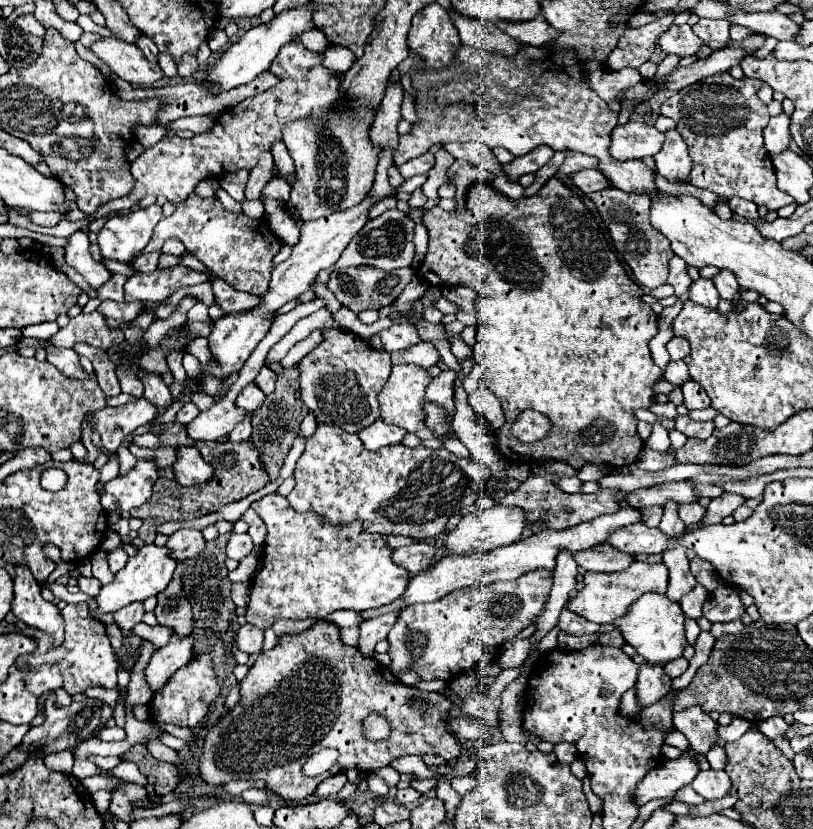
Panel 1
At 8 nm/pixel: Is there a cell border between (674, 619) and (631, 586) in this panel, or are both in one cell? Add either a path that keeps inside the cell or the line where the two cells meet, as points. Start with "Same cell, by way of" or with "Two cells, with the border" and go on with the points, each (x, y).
Two cells, with the border (614, 624), (617, 622), (617, 619), (622, 619), (629, 612), (633, 603), (641, 595), (648, 592), (658, 593), (659, 595), (666, 594)

